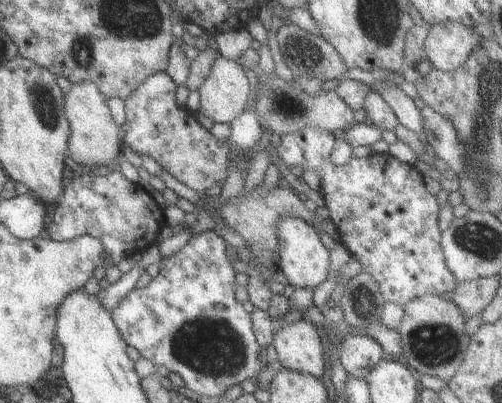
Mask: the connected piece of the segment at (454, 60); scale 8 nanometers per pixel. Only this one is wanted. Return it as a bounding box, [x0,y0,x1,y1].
[423,21,483,72]

